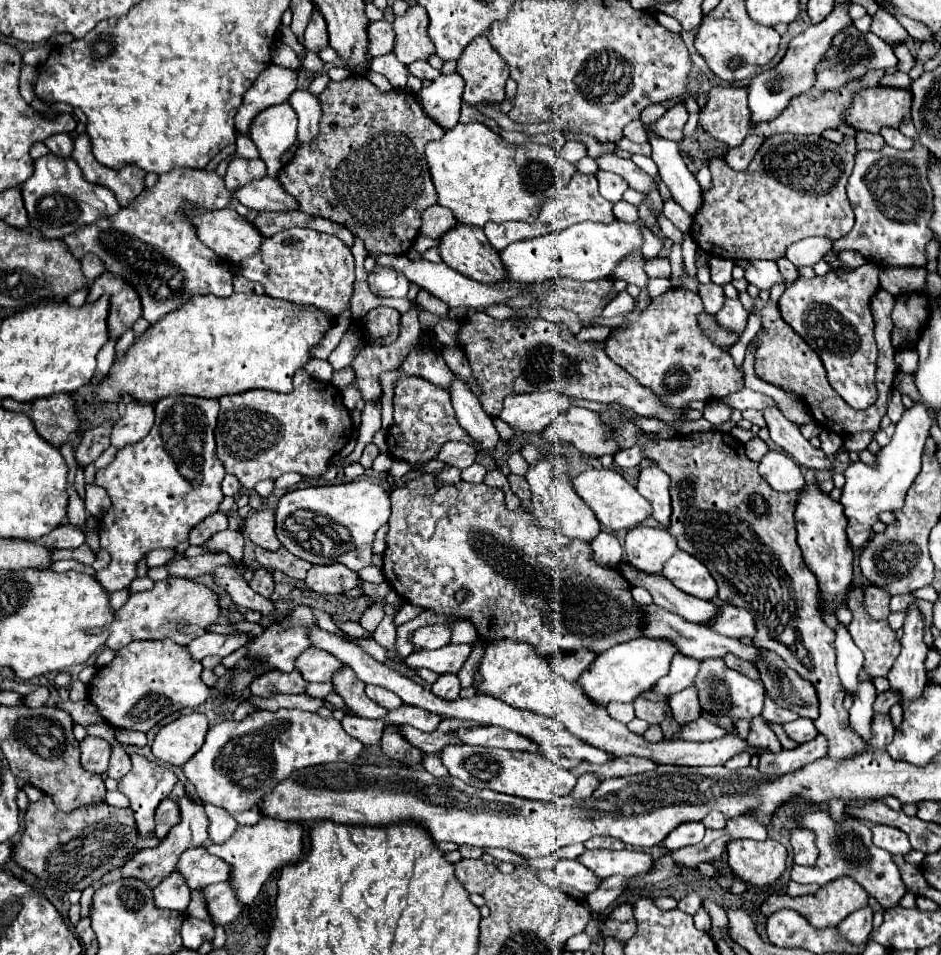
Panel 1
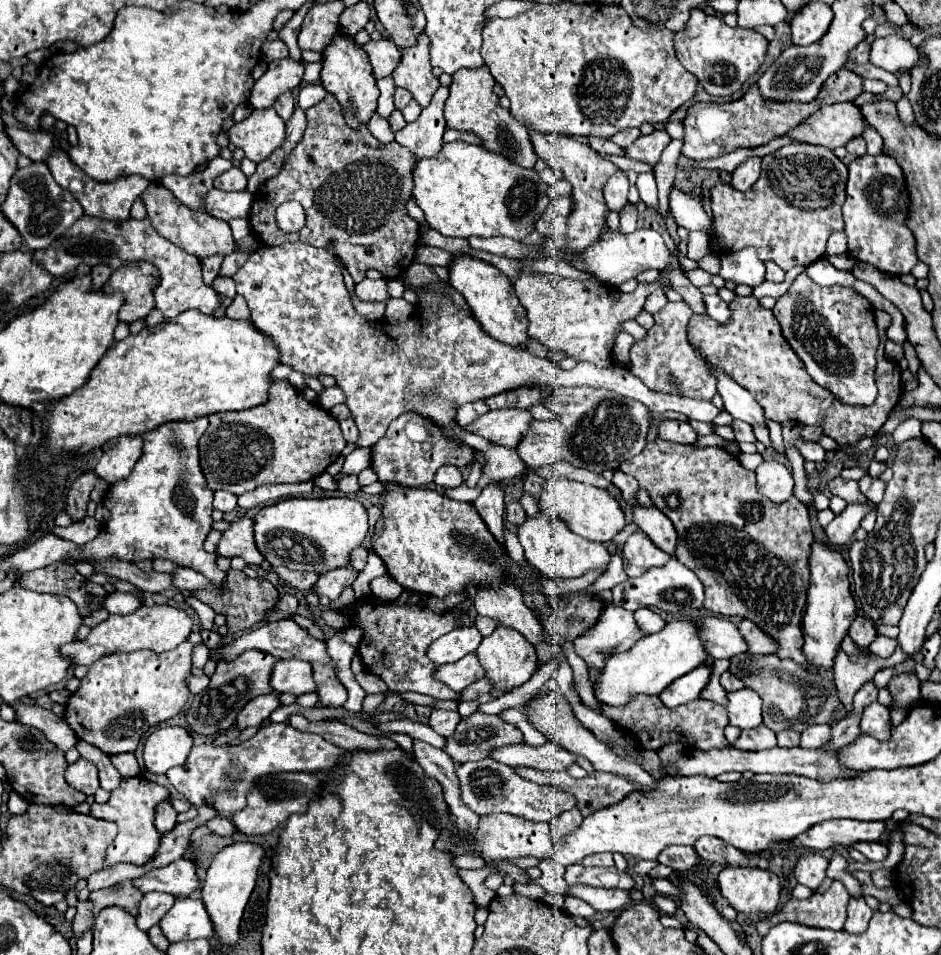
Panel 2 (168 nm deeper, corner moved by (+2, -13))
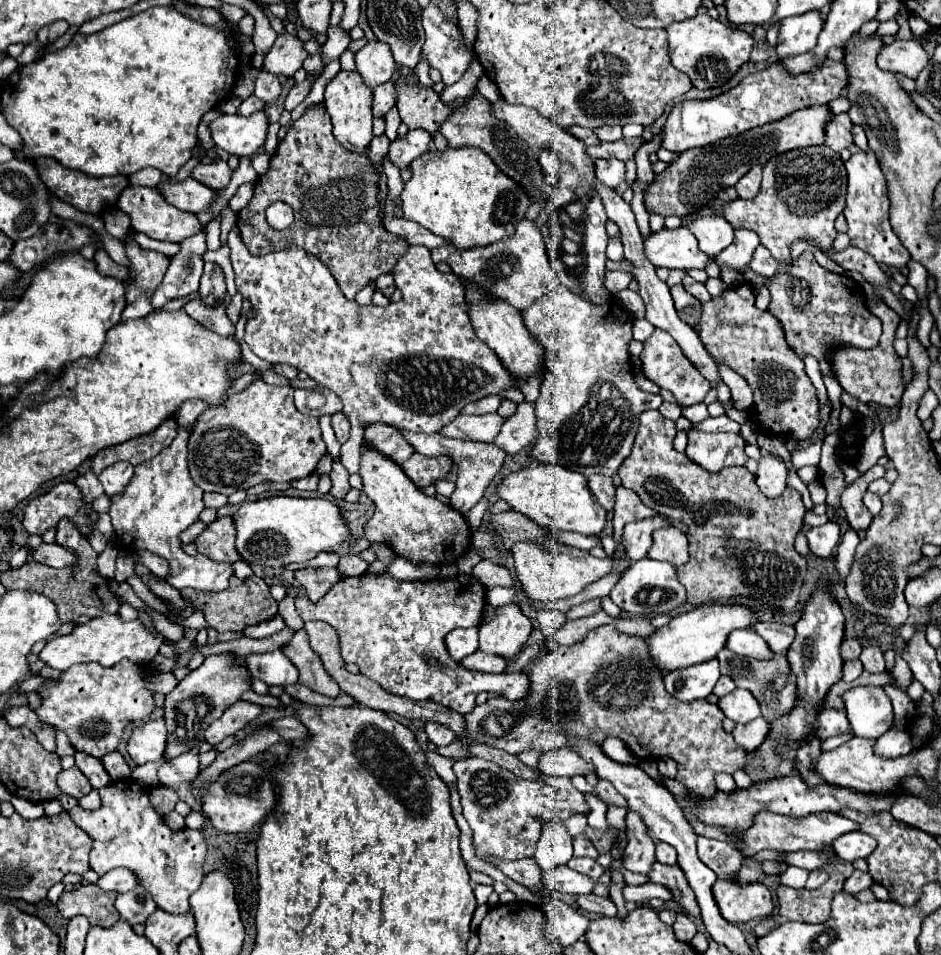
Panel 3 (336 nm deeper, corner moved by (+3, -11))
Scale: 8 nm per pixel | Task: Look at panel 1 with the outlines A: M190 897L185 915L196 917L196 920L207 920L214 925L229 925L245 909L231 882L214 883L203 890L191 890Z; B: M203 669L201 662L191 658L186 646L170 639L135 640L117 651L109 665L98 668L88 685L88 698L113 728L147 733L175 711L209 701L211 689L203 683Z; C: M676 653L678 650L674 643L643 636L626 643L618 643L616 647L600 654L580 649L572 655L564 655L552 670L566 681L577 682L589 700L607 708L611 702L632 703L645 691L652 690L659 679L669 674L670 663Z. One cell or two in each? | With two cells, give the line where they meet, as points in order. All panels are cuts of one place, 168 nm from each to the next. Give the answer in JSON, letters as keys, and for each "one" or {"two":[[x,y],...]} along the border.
{"A":{"two":[[202,890],[206,906],[212,921]]},"B":"one","C":{"two":[[597,654],[576,679],[577,681]]}}

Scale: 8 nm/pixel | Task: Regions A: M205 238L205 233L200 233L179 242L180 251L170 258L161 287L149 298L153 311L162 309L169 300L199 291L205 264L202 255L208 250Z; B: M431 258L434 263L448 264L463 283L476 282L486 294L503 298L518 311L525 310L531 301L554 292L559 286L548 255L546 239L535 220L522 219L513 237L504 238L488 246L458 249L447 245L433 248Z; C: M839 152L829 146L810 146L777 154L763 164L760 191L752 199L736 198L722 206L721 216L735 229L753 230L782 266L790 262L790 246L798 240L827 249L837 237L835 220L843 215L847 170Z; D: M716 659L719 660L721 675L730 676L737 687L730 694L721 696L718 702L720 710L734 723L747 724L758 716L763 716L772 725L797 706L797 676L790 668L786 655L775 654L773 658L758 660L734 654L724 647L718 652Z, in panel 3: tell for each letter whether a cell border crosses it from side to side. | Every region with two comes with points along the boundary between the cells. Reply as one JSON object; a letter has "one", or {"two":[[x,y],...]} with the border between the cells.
{"A":"one","B":"one","C":"one","D":{"two":[[737,688],[742,687],[753,696],[759,705],[761,715]]}}

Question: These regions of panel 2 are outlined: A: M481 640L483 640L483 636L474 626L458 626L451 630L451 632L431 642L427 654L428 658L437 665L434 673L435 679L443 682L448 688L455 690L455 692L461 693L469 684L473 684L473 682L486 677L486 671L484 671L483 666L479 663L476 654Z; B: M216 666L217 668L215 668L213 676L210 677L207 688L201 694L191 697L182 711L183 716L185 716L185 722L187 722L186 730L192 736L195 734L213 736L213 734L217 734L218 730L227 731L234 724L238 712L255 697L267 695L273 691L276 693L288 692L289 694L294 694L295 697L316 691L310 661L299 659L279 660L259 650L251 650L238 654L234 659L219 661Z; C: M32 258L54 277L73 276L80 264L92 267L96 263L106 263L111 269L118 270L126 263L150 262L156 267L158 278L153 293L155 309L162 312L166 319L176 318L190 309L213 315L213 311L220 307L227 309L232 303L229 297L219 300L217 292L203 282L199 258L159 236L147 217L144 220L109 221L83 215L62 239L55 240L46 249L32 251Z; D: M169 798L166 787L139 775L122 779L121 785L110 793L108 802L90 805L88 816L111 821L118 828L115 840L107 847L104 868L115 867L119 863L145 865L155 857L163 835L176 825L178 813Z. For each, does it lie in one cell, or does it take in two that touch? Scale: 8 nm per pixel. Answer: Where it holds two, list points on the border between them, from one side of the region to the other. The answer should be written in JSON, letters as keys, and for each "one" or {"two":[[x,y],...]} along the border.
{"A":{"two":[[475,653],[467,653],[455,661],[442,663],[437,666]]},"B":{"two":[[277,659],[269,674],[269,684],[274,690]]},"C":"one","D":{"two":[[168,799],[162,799],[154,807],[153,812],[154,826],[163,834]]}}

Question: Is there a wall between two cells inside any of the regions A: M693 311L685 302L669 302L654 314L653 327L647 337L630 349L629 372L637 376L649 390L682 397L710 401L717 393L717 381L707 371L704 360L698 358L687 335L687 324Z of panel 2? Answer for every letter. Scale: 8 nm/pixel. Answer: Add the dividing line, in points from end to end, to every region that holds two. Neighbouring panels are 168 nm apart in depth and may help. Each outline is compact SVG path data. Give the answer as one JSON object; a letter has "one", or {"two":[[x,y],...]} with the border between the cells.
{"A":"one"}

